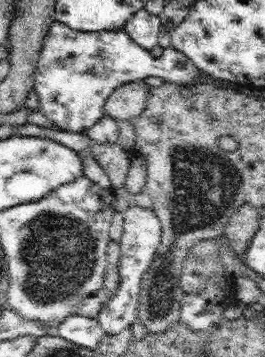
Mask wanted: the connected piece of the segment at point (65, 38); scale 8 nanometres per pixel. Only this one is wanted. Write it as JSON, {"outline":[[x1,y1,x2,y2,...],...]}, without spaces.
{"outline":[[54,21,46,35,35,70,34,90,39,97,39,112,62,131,84,133,104,116,104,104,116,88,148,76,159,76,170,83,224,88,221,82,209,80,183,52,172,45,160,57,150,55,122,30,75,31]]}

